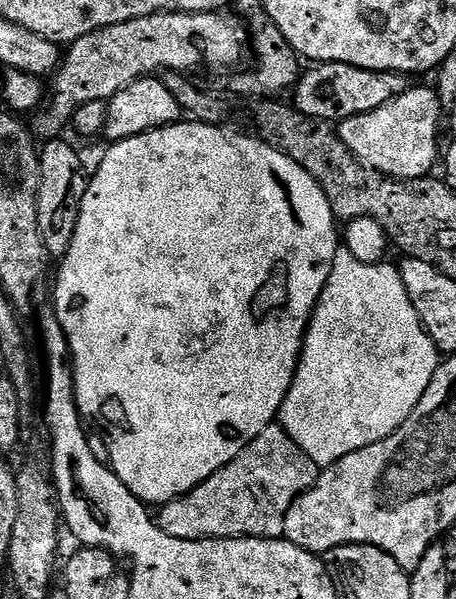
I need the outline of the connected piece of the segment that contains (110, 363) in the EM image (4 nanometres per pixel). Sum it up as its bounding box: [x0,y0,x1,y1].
[52,121,340,505]

